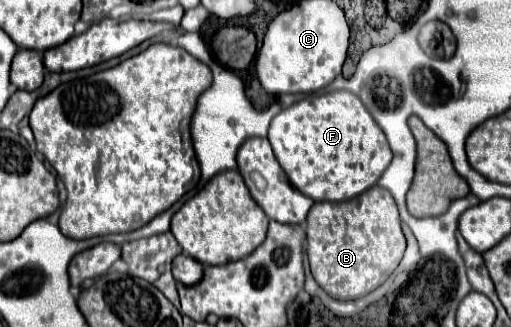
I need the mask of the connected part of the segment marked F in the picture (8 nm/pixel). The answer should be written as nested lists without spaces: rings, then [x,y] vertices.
[[[350,91],[310,95],[290,105],[272,119],[268,139],[290,183],[314,201],[346,201],[364,193],[392,161],[384,131]]]

